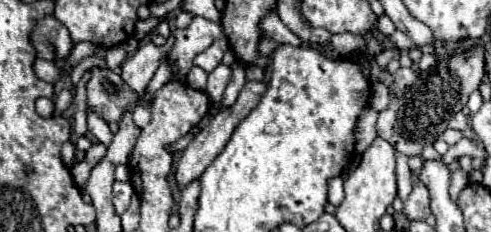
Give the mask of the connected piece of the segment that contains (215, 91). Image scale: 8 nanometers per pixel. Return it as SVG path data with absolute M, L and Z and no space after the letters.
M225 63L217 65L217 67L209 73L209 81L207 81L205 93L211 97L213 103L219 103L219 101L221 101L223 91L225 91L231 75L233 75L233 65L225 65Z

